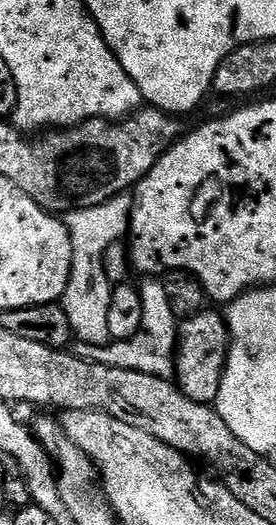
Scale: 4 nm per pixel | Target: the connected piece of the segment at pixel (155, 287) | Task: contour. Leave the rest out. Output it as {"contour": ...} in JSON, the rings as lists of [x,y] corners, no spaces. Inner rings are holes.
{"contour":[[[145,278],[138,290],[142,301],[142,325],[129,339],[109,341],[99,348],[98,362],[114,369],[134,369],[134,373],[150,373],[150,377],[172,379],[176,374],[176,341],[180,338],[178,316],[170,309],[163,282]]]}

